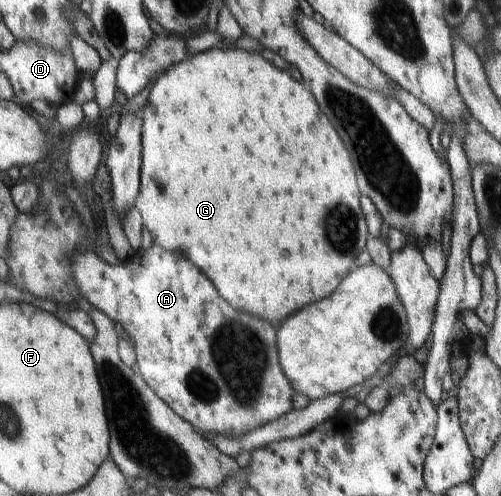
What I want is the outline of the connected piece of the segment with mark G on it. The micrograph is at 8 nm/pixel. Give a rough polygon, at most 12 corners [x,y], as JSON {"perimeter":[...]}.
{"perimeter":[[214,47],[143,105],[135,203],[232,307],[332,295],[369,235],[314,95]]}

